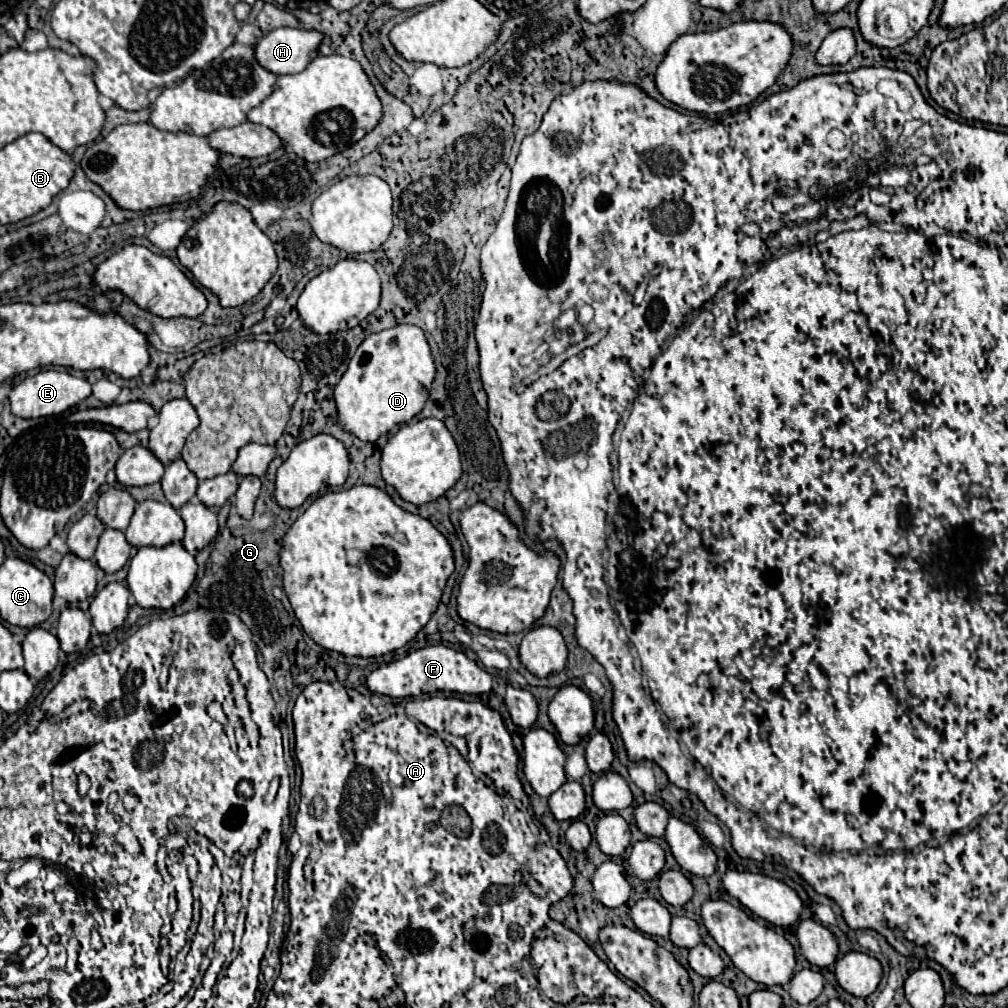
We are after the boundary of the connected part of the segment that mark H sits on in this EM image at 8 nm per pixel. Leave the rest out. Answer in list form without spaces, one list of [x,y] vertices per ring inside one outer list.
[[[280,27],[254,43],[254,57],[270,73],[300,73],[314,57],[320,41],[322,33],[318,31]]]

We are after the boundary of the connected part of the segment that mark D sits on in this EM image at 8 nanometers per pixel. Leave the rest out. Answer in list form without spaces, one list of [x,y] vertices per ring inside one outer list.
[[[396,325],[370,335],[356,349],[346,373],[334,389],[338,421],[360,441],[374,443],[392,427],[408,423],[428,401],[434,381],[434,359],[428,341],[416,325]]]

